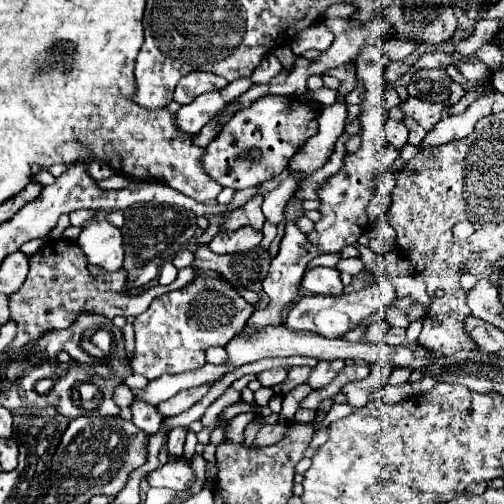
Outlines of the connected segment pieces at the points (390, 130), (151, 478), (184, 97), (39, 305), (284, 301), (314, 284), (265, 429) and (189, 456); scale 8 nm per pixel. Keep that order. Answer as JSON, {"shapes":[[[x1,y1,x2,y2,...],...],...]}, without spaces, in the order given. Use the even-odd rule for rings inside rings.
{"shapes":[[[388,120,386,122,386,128,384,128,386,136,388,136,388,142,394,146,394,148,402,148,406,142,408,142,408,130,402,122,398,120]],[[170,458,168,464,148,474,148,484,154,488,170,488,170,490,188,490,194,484,194,470,184,458]],[[190,72,186,74,176,90,174,90,174,102,178,102,180,106,192,102,196,96,208,92,208,90,222,90,226,88,228,82,224,78,218,78,216,74,210,72]],[[66,238,46,240,42,250,28,256,28,264,30,264,30,272,26,282,16,294,10,296,10,320,16,322,16,338,2,350,4,354,22,348,28,342,36,342,38,338,42,338,42,334,50,330,70,328,76,322,78,314,82,312,102,314,110,320,114,316,138,316,150,306,150,302,156,296,180,289,196,278,195,270,187,267,179,270,177,278,167,286,157,285,154,288,148,288,138,296,124,294,122,292,126,282,124,270,118,270,114,274,100,274,100,276,90,274,86,266,86,258,80,252,78,244],[72,316,74,316,74,322,68,322,72,320]],[[290,220,290,222,286,224,286,234,284,234,284,238,282,238,282,242,280,242,280,252,278,252,278,256,270,262,270,270,268,270,266,278,262,280,262,290,270,296,270,306,268,306,266,310,256,310,256,312,252,314,252,318,248,320,246,328,260,330,260,328,264,328,264,326,280,326,280,324,282,324,282,310,284,310,284,308,294,300,294,296,296,296,296,294,292,294,292,288,298,286,298,282,300,282,300,278,302,278,302,274,304,274,304,270,306,270,306,264,308,264,312,258,316,258,318,254,320,254,320,252,318,252,312,244,306,242,306,234,302,234,302,232,296,228,296,224]],[[336,268,310,270,302,280,302,288,310,290,312,294,324,294,324,296,338,296,344,292,344,284]],[[280,422,280,424,264,424,264,426,260,428,260,432,256,434,252,446,254,446,254,448,256,448,256,446,270,446,270,444,282,440,282,438,284,438,284,424,282,424,282,422]],[[188,430,186,434,186,441,183,450,183,456,188,462,192,462,195,454,195,446,198,444,196,433]]]}

